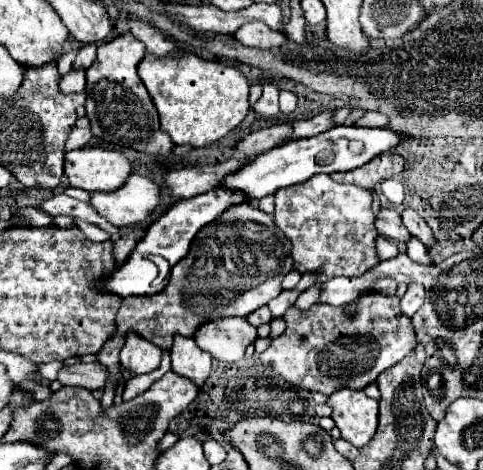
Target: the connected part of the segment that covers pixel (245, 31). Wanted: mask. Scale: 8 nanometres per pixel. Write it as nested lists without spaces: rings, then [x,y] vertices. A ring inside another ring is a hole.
[[[249,22],[243,28],[235,32],[235,38],[249,48],[261,48],[261,50],[273,50],[279,48],[283,42],[283,34],[277,30],[271,30],[267,24],[261,22]]]

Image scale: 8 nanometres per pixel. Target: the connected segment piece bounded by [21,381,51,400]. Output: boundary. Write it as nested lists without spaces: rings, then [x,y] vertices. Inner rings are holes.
[[[30,381],[21,385],[21,387],[32,392],[36,400],[45,400],[45,398],[49,398],[49,394],[51,394],[51,389],[48,386],[41,386]]]

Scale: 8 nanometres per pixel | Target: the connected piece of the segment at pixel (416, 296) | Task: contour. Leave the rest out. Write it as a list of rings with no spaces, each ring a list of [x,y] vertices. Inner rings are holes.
[[[409,284],[405,296],[401,298],[401,310],[407,316],[413,316],[425,300],[425,288],[421,284]]]

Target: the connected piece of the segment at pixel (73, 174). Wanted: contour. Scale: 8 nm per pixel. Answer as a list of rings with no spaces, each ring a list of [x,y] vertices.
[[[85,146],[65,152],[65,174],[73,188],[87,192],[113,192],[129,178],[131,164],[117,150]]]

